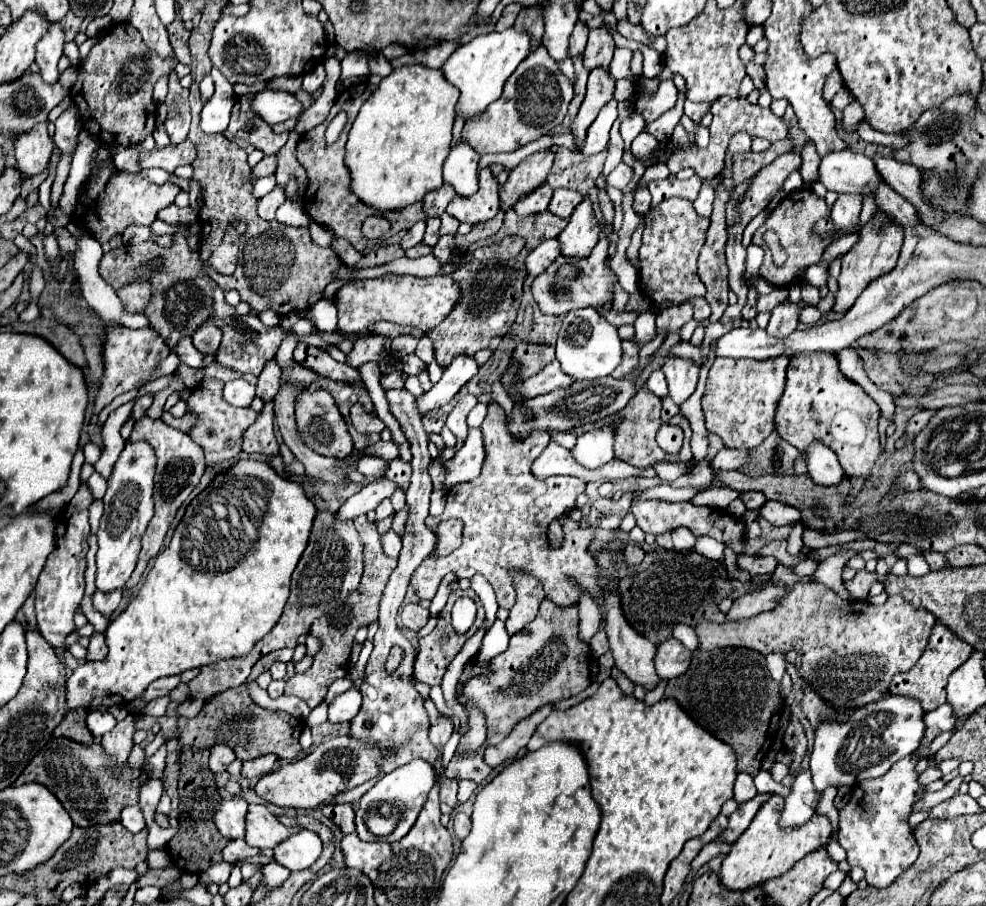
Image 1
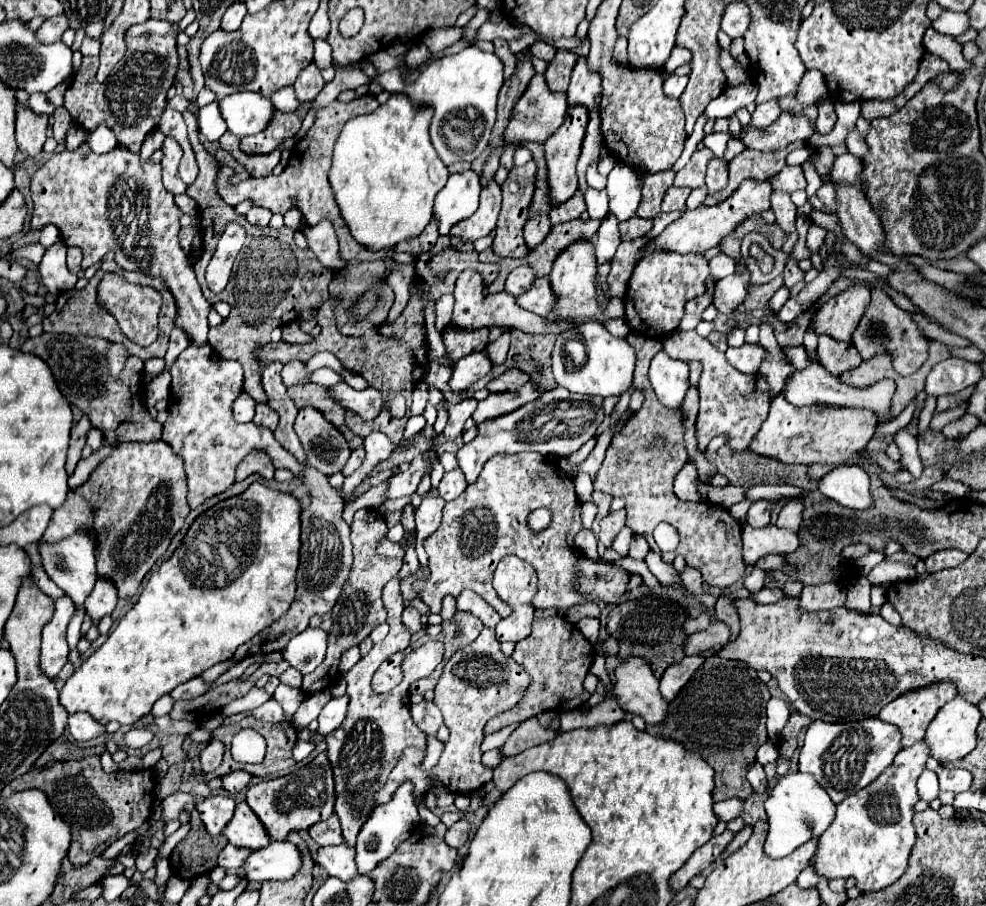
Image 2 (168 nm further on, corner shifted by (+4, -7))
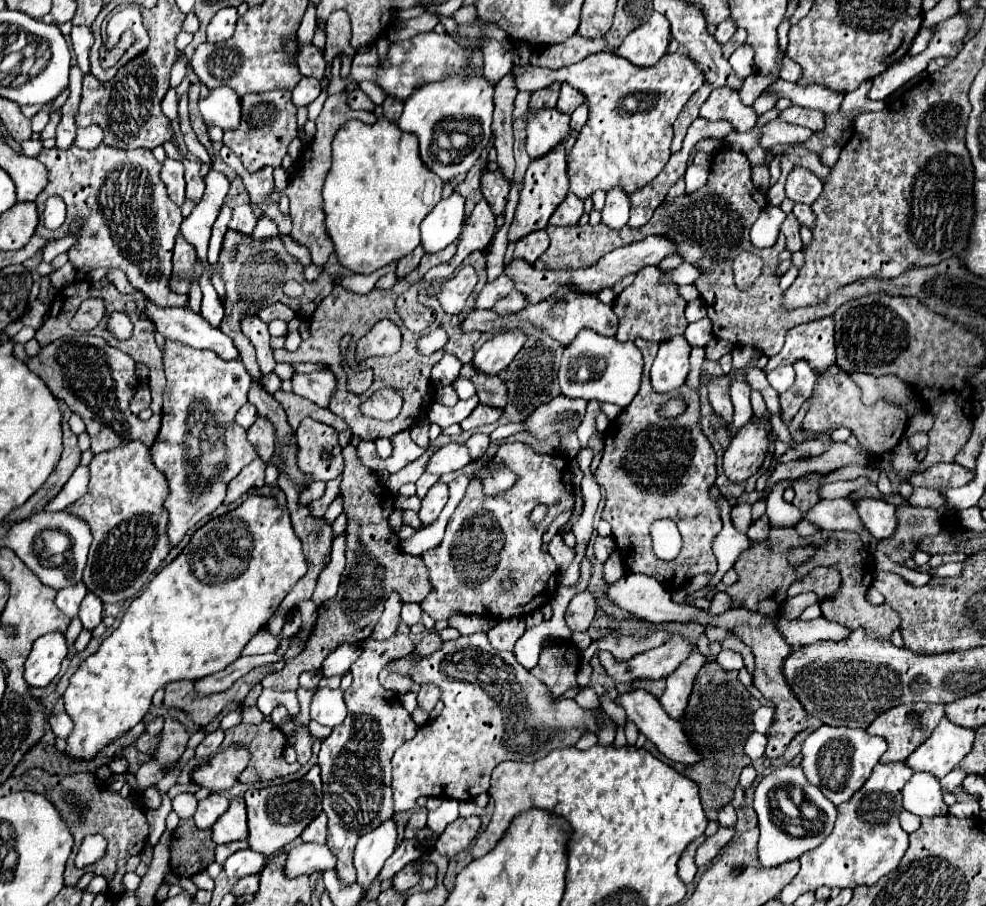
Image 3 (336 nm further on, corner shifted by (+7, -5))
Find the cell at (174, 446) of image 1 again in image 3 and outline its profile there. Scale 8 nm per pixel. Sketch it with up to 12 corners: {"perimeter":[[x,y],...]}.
{"perimeter":[[149,447],[95,455],[65,511],[89,523],[83,583],[133,599],[169,553]]}

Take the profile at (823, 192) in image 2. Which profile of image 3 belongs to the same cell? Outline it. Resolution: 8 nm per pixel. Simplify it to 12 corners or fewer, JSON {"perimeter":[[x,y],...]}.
{"perimeter":[[807,169],[789,175],[785,191],[795,203],[813,205],[823,183]]}

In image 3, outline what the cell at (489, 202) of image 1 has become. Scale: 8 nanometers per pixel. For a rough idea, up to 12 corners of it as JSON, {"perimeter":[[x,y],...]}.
{"perimeter":[[481,199],[465,219],[457,267],[471,251],[485,251],[497,231],[495,215]]}

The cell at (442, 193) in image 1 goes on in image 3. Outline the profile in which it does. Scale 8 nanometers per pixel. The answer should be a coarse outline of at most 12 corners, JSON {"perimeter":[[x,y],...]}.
{"perimeter":[[415,247],[399,261],[397,275],[405,277],[419,265],[425,249]]}

